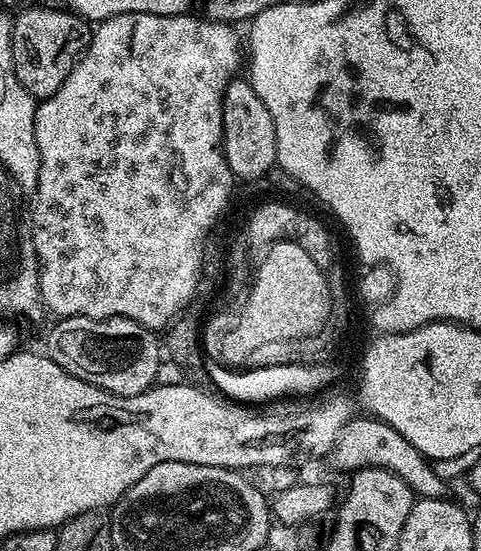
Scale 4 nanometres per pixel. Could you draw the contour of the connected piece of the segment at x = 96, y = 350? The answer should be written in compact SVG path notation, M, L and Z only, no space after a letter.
M64 317L53 322L46 337L45 356L51 357L61 369L68 371L84 383L92 383L97 389L115 393L121 397L140 395L158 380L158 369L164 360L164 349L156 338L155 330L145 329L127 317Z

